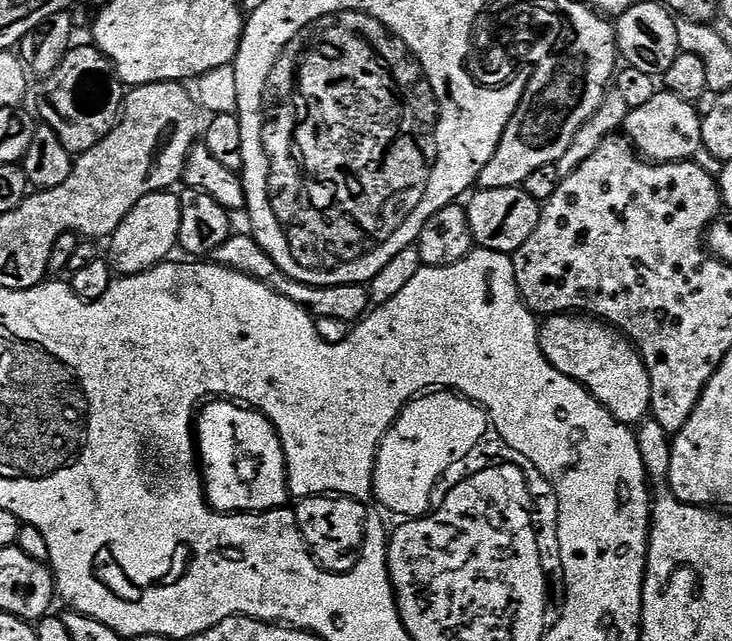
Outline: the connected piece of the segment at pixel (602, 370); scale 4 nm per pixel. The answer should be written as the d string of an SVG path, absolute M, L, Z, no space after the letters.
M557 314L539 325L542 354L559 372L582 385L618 423L636 426L636 441L649 473L667 477L672 445L670 433L649 418L652 406L650 378L636 345L617 329L587 314Z

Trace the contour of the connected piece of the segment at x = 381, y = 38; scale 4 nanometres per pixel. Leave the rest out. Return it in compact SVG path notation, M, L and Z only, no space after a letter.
M335 12L329 16L323 16L320 20L315 20L308 27L303 28L295 38L284 48L284 52L278 58L274 70L270 70L270 78L266 82L264 91L264 131L270 137L265 139L264 149L266 150L266 162L271 160L300 160L296 152L300 152L300 128L304 128L304 120L300 118L300 106L296 104L296 92L300 92L300 86L305 81L307 70L307 60L312 58L313 52L320 46L326 46L329 38L336 33L346 32L354 36L370 49L376 62L382 58L388 58L388 62L394 66L395 59L395 35L389 30L382 30L378 26L378 21L370 22L370 17L366 22L362 20L362 12Z

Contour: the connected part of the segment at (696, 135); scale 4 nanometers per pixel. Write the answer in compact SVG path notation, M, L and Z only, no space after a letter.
M667 90L657 91L656 96L654 98L650 98L650 102L646 102L646 106L638 106L637 108L629 111L628 117L626 118L626 122L624 123L622 129L623 135L627 136L628 139L632 141L632 146L636 149L637 153L649 162L655 162L657 164L679 164L681 162L691 161L695 152L702 147L702 116L699 111L696 113L696 108L697 105L691 100L678 98L674 95L674 93Z

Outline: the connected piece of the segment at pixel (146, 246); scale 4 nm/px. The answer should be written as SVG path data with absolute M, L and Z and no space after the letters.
M175 191L146 194L146 198L142 198L142 202L138 202L134 210L130 210L126 218L122 218L122 222L107 241L106 260L111 271L120 276L133 276L165 263L171 257L168 255L177 251L181 222L180 197Z

